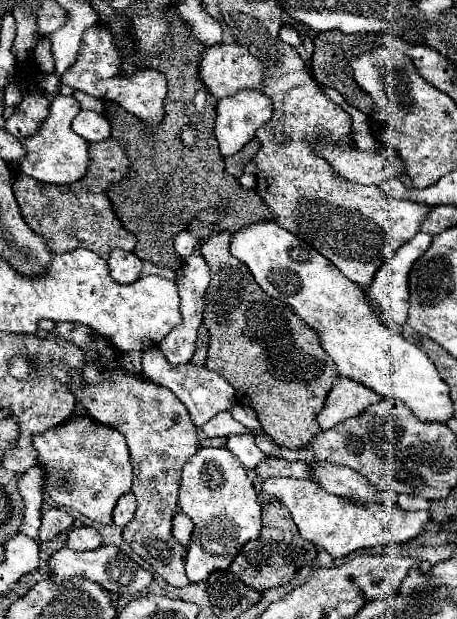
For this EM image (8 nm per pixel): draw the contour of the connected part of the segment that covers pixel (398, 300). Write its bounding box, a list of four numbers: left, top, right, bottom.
[366,231,430,325]

